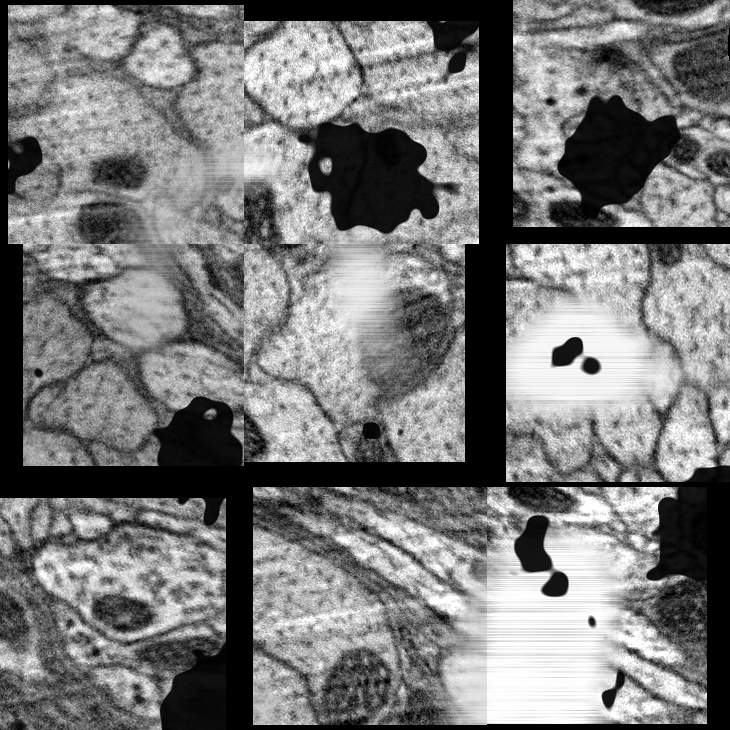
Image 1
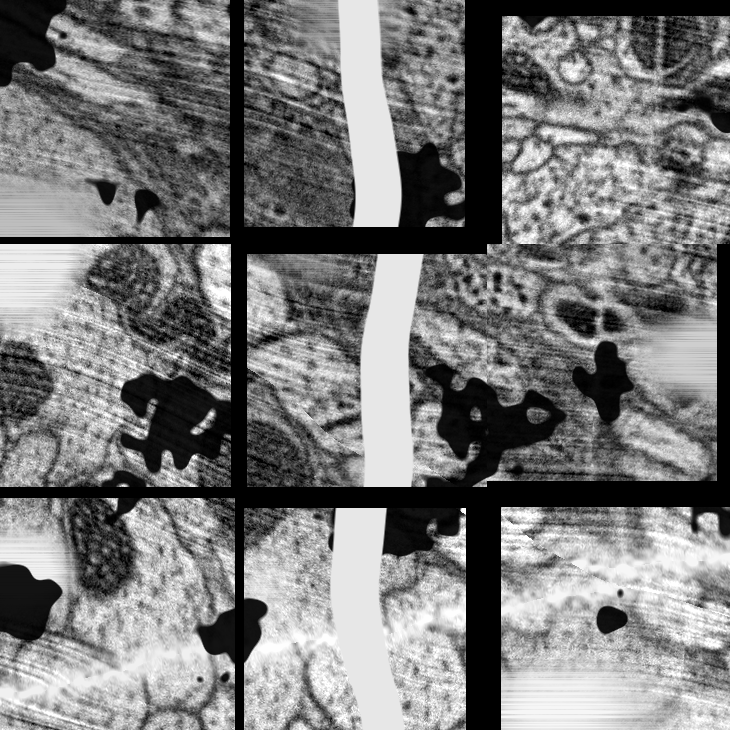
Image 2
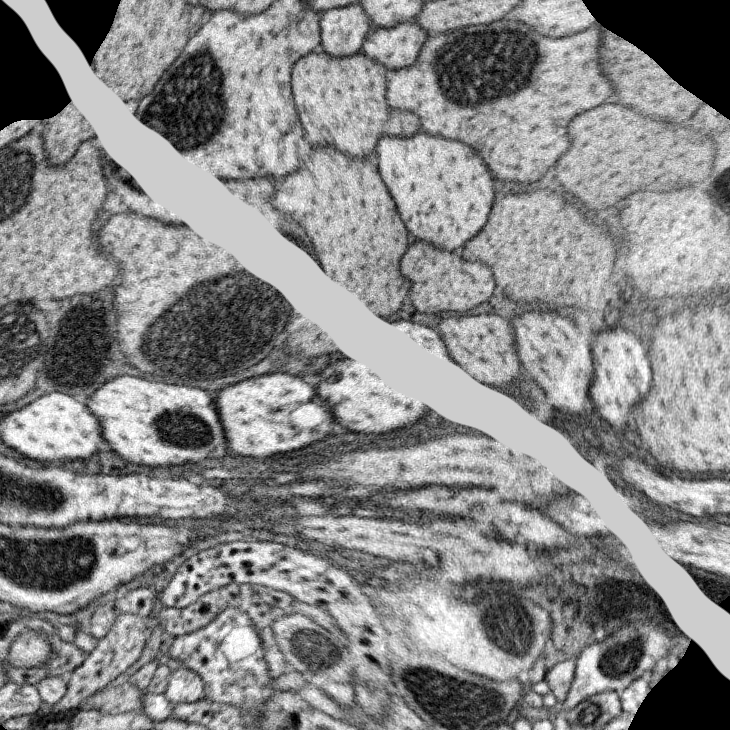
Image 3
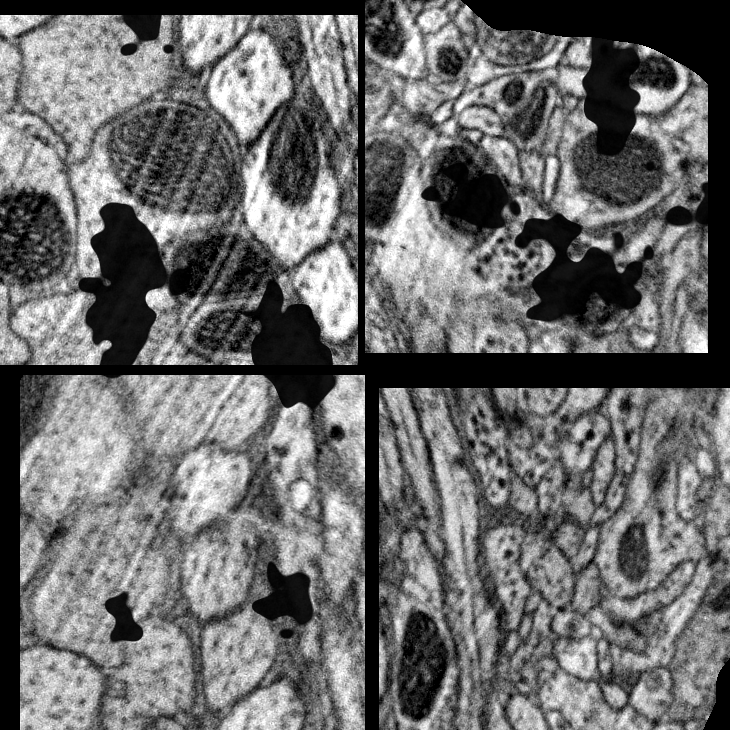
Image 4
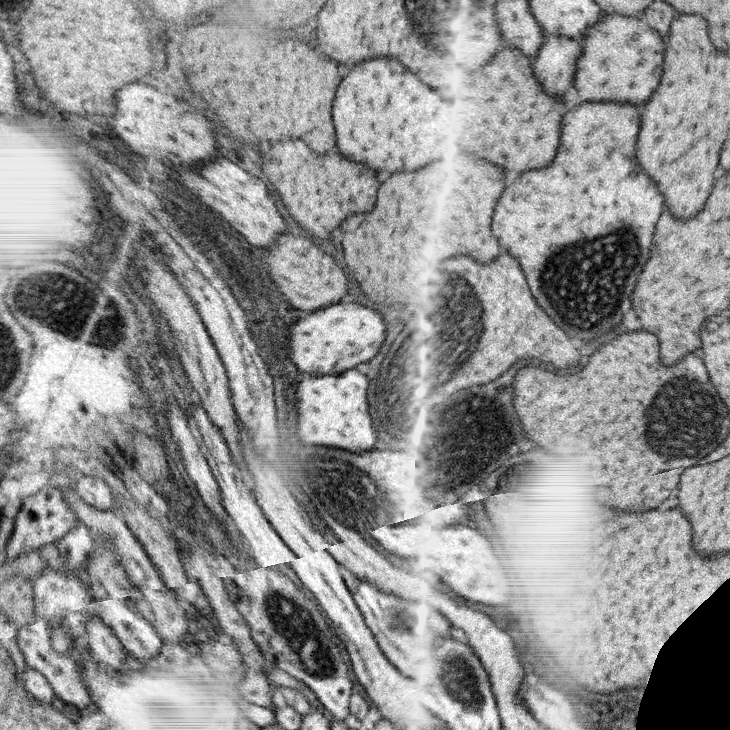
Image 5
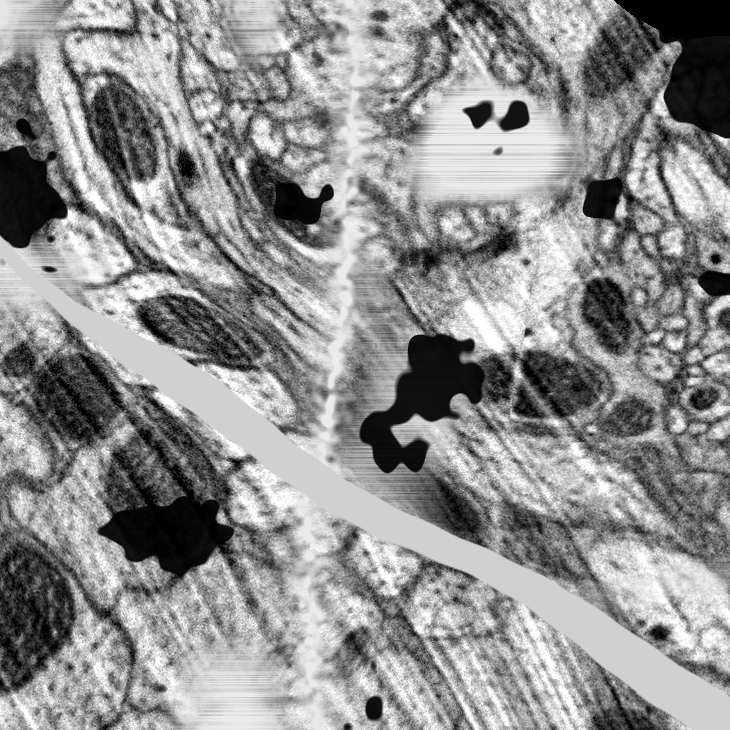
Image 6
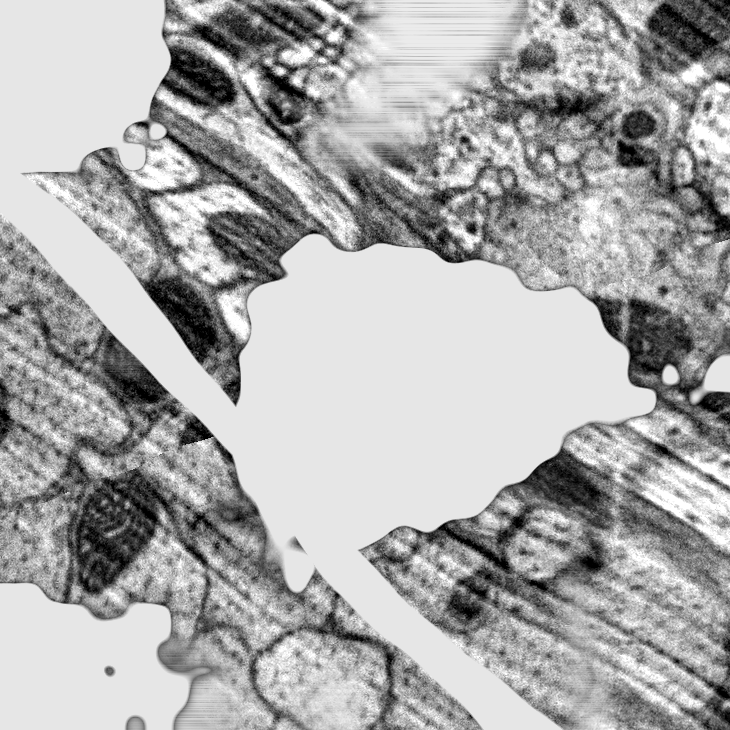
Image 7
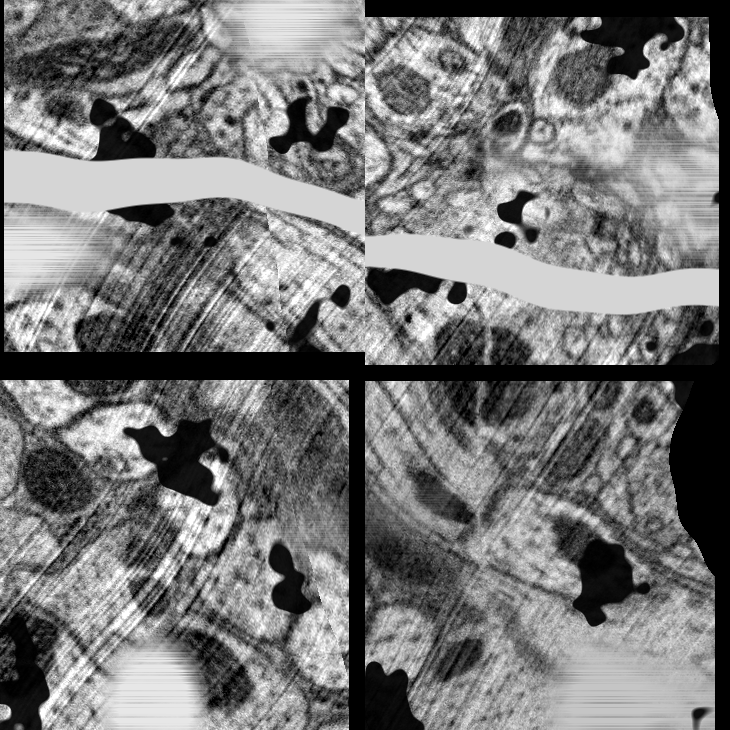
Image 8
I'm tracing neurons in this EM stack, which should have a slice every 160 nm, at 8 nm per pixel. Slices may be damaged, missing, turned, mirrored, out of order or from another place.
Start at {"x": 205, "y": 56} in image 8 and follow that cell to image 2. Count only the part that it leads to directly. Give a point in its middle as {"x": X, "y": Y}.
{"x": 216, "y": 14}

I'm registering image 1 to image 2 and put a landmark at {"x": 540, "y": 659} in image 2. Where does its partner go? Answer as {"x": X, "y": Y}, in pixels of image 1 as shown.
{"x": 378, "y": 70}

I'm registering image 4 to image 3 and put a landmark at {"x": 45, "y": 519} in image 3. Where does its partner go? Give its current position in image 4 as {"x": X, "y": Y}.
{"x": 440, "y": 642}

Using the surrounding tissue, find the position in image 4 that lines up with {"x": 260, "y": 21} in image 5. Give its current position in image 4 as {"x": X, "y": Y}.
{"x": 26, "y": 543}

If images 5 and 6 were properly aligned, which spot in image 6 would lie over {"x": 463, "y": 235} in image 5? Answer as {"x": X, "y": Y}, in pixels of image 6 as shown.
{"x": 160, "y": 601}

